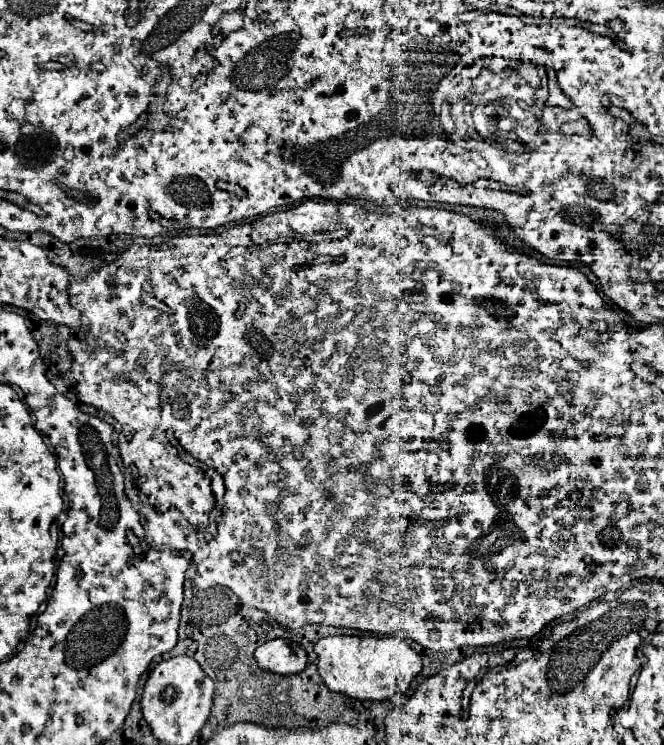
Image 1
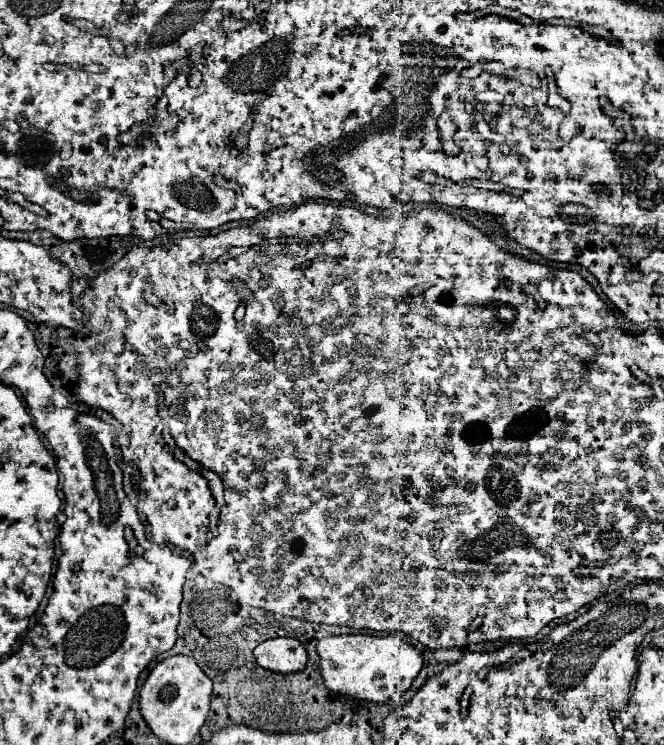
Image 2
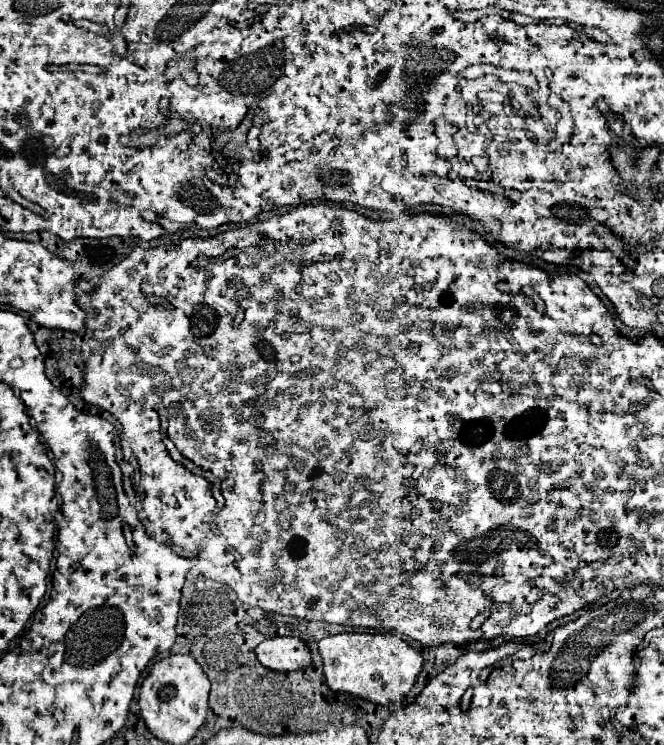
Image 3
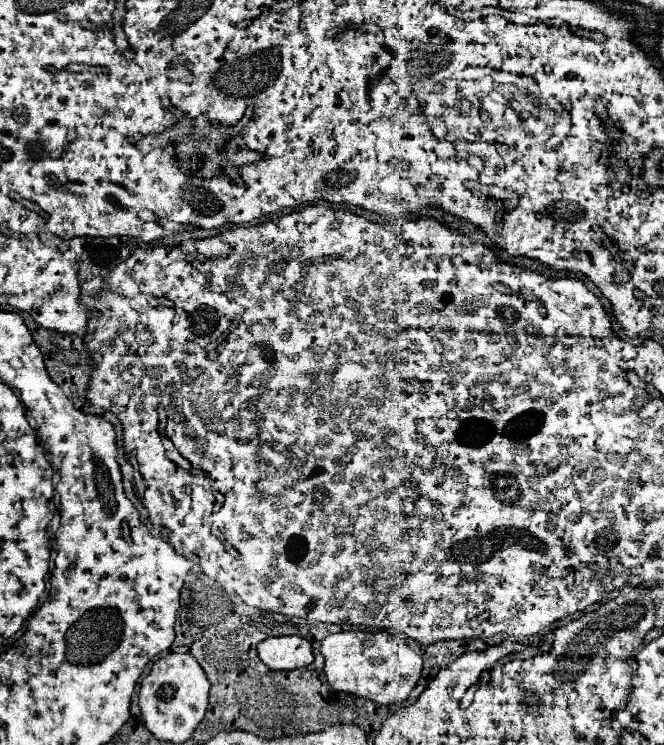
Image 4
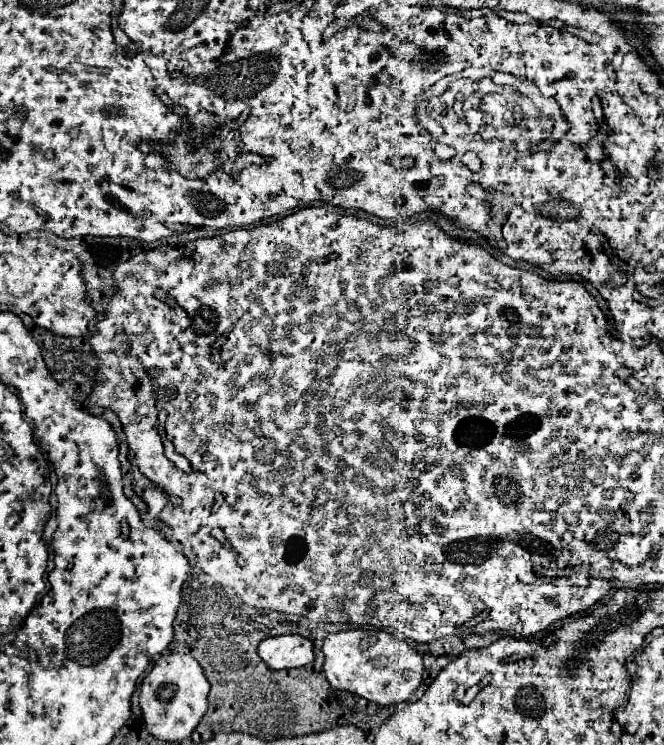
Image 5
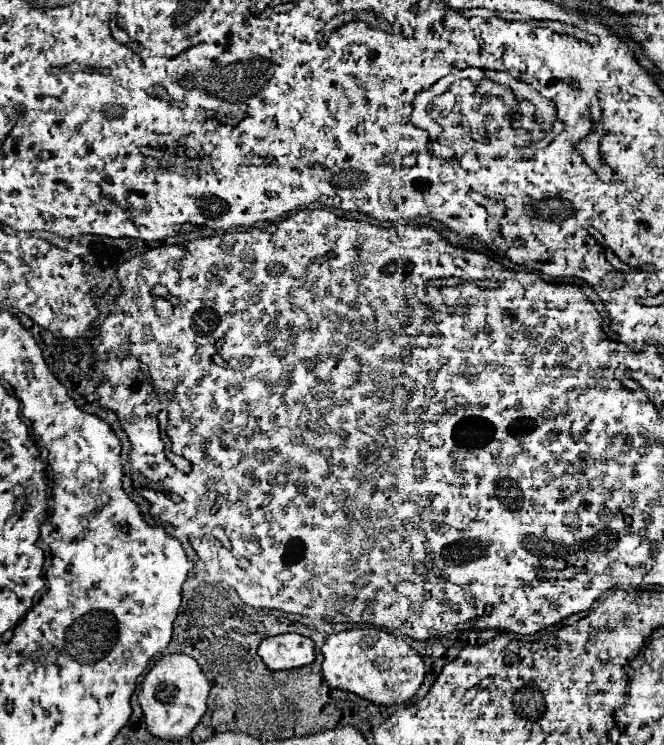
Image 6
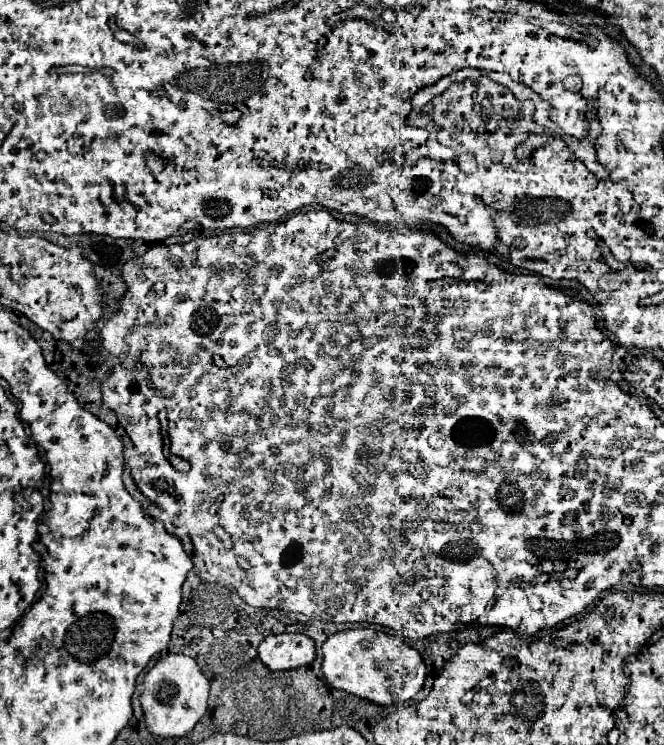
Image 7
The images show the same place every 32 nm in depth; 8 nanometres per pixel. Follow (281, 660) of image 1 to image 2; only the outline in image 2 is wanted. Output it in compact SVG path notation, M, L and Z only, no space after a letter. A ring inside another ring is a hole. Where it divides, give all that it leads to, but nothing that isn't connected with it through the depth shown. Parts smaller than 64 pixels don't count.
M296 638L264 640L256 646L254 656L262 668L282 674L304 670L308 664L308 652Z

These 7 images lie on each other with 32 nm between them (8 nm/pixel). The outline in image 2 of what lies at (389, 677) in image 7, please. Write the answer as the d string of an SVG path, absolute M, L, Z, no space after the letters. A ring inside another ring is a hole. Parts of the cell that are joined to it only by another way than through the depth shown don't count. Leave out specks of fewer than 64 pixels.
M340 634L318 642L322 658L322 676L332 692L348 694L360 700L384 704L394 696L410 690L414 678L422 670L422 656L416 648L400 640L396 634Z

